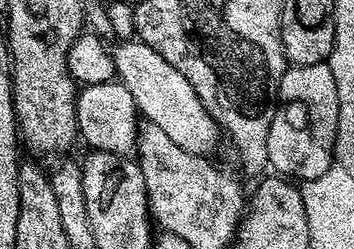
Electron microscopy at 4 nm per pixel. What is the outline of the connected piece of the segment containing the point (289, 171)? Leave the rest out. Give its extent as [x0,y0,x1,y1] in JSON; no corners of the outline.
[268,62,338,182]

